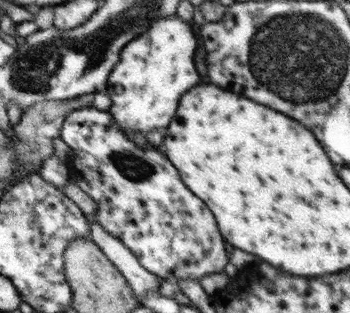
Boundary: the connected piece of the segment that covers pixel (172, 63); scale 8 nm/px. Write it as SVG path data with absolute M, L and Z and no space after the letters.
M172 16L155 20L146 34L142 33L134 42L130 41L122 48L118 64L110 73L106 90L112 100L108 111L126 136L136 131L146 134L170 124L182 94L200 82L194 68L196 46L198 40L192 26L179 16Z

